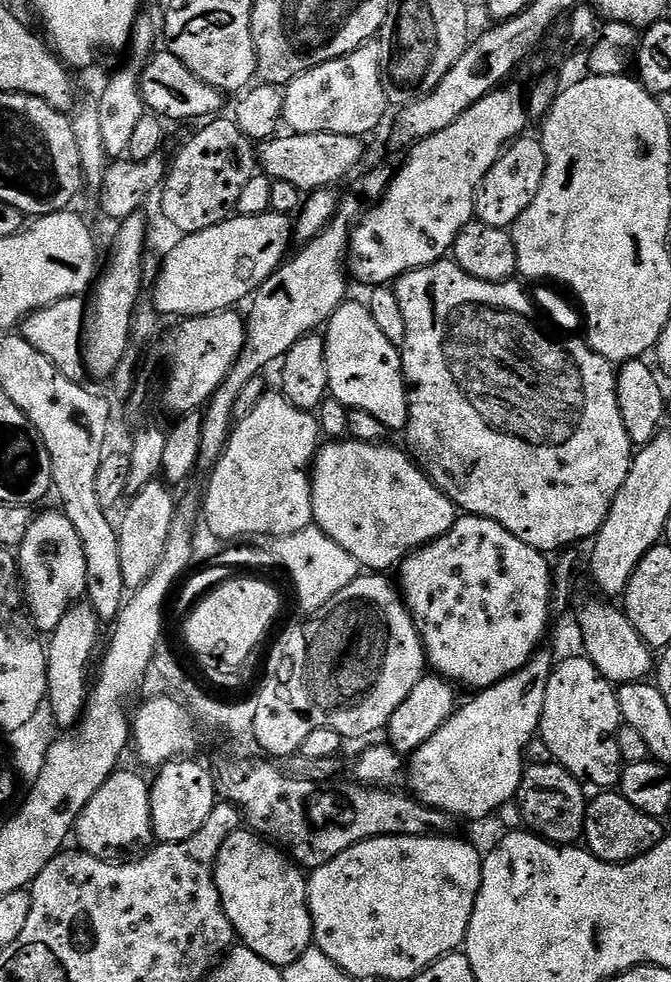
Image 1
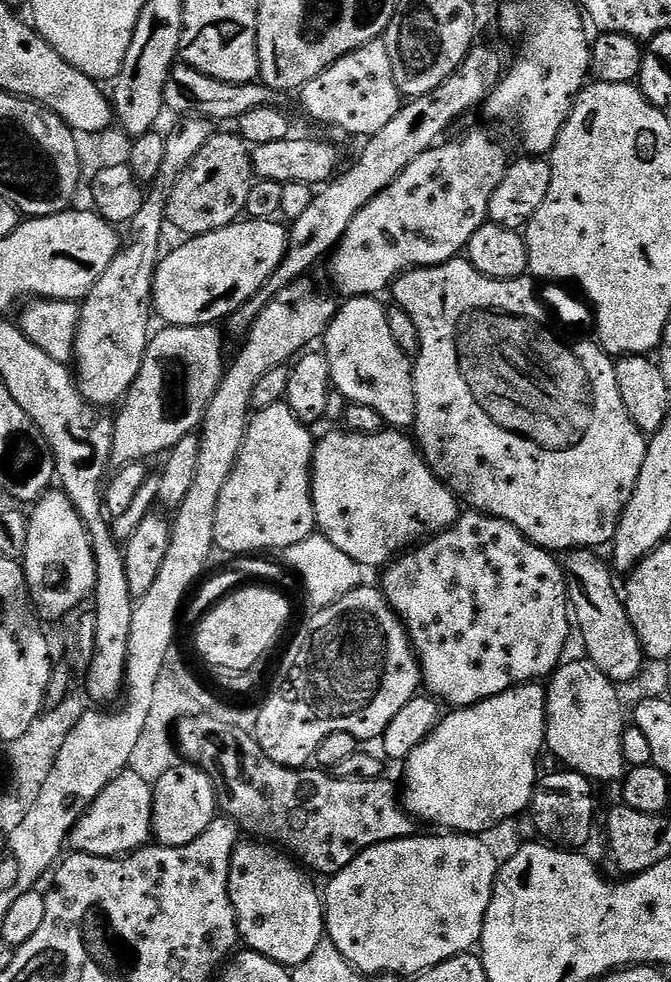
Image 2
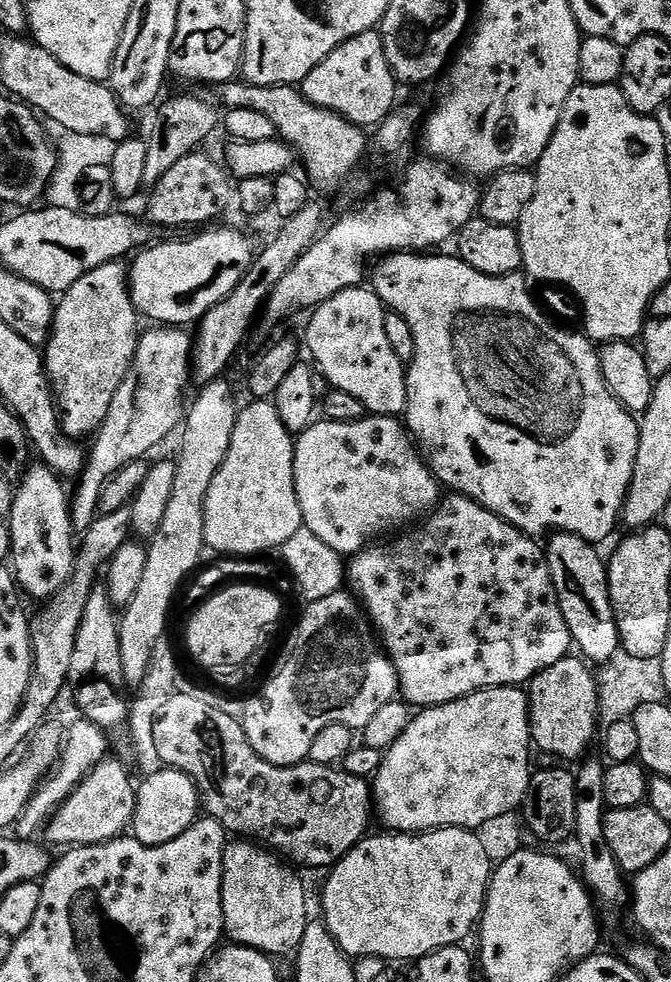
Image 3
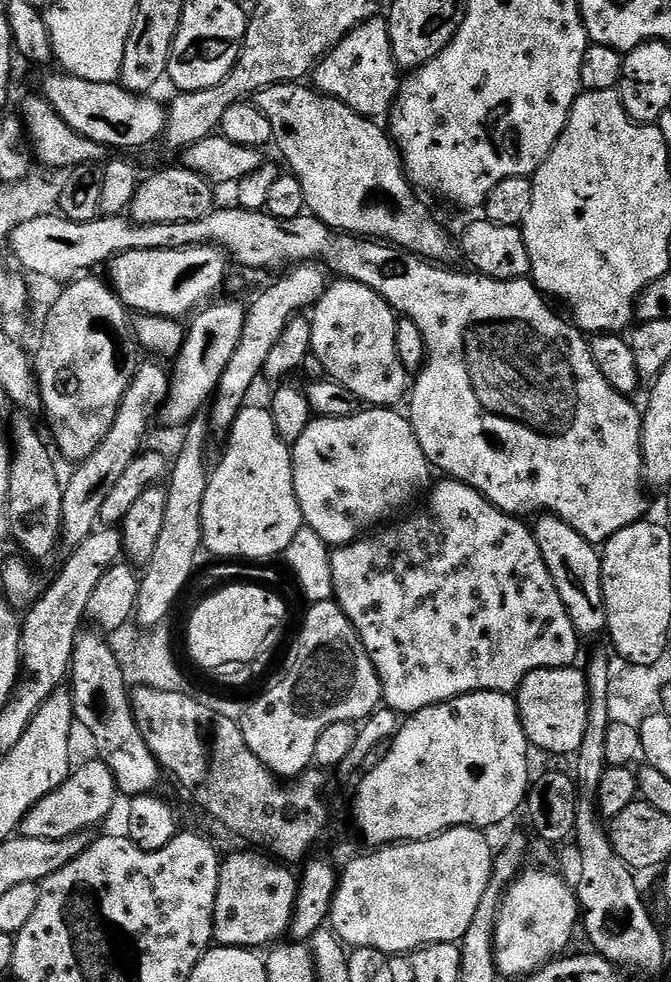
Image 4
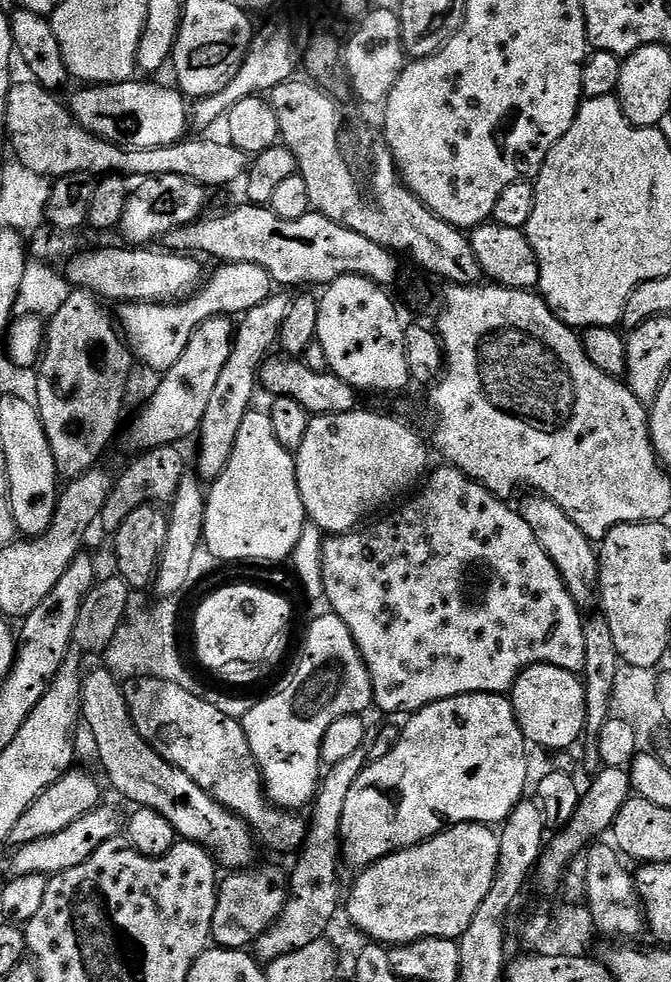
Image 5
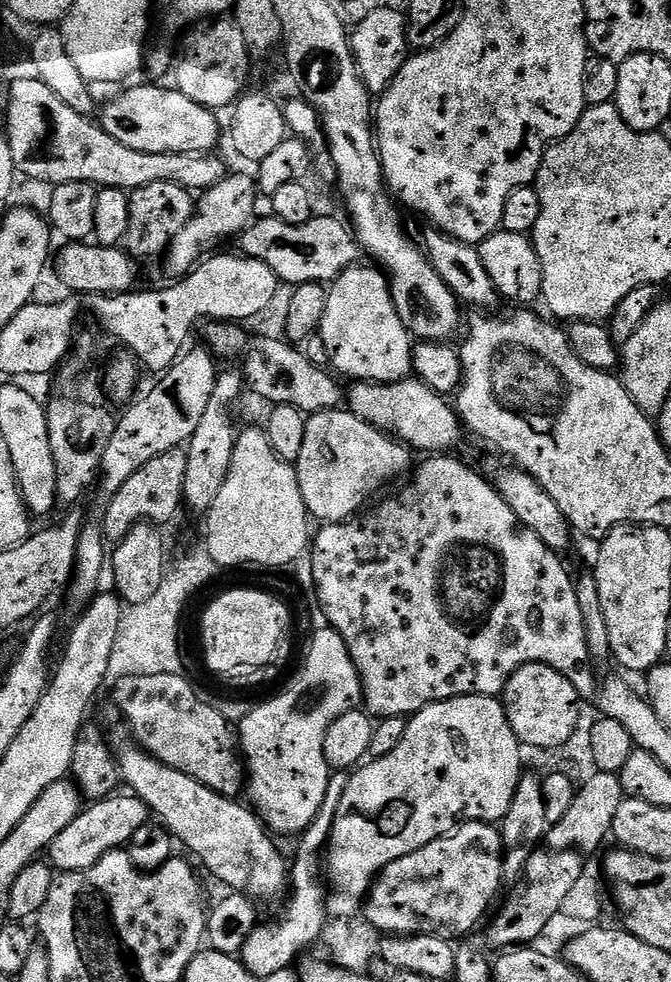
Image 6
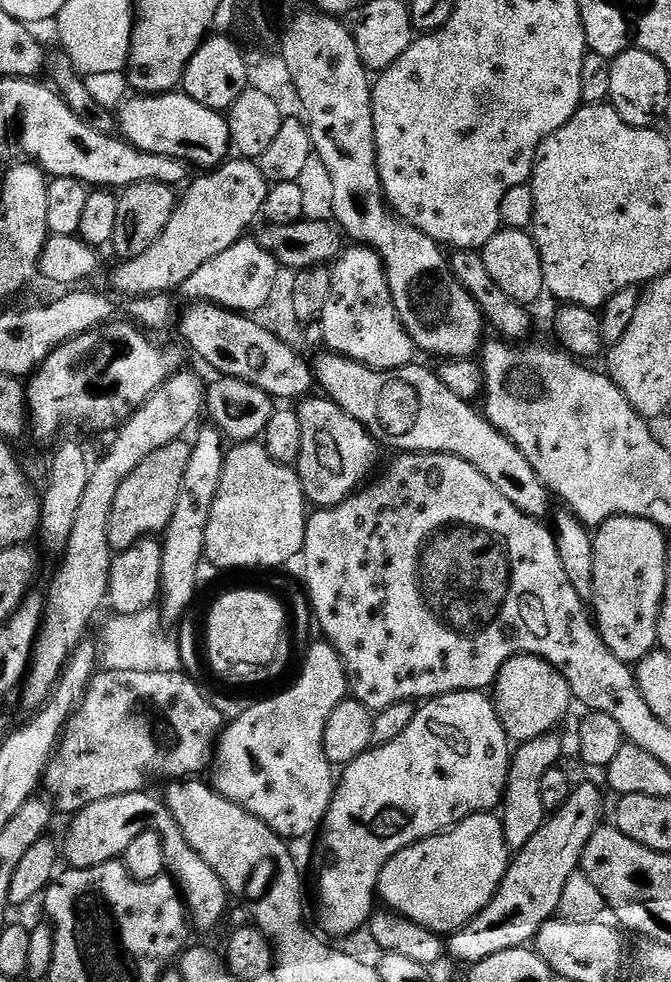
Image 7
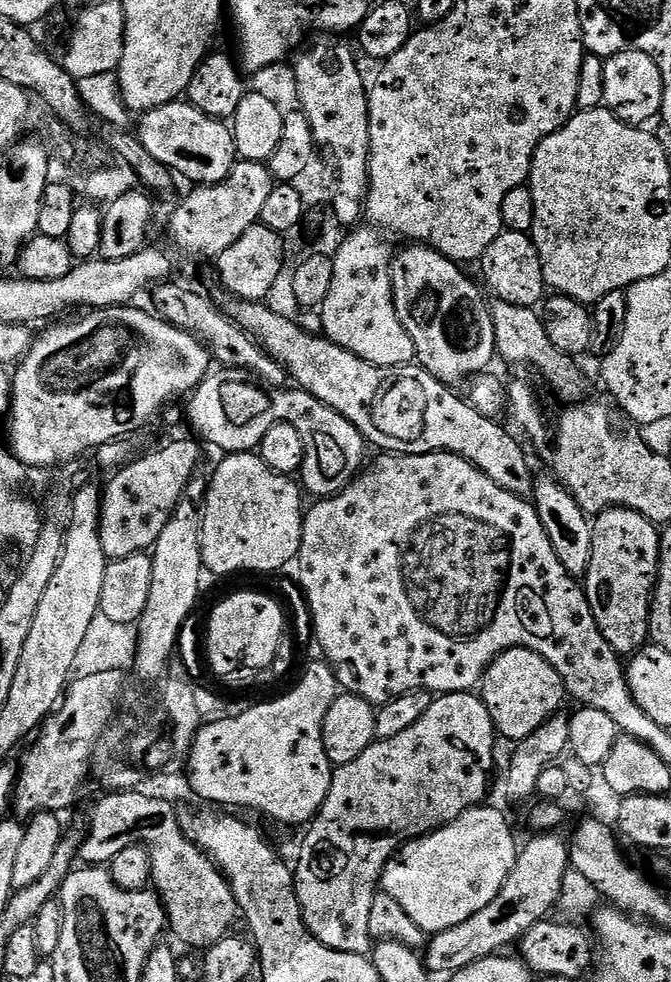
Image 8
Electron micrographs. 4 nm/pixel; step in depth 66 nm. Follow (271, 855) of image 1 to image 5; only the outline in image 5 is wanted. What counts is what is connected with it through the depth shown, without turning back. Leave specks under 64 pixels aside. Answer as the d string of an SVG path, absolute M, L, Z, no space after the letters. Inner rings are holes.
M252 866L247 869L241 869L233 871L232 873L229 873L227 876L229 876L225 881L224 879L219 883L219 886L217 887L217 898L216 898L216 904L215 904L215 910L214 914L212 915L211 920L211 941L217 946L221 948L234 948L237 950L245 949L246 947L249 947L255 939L265 931L277 919L279 916L281 910L284 908L284 903L287 900L287 879L285 876L285 873L281 873L278 869L272 868L270 866L262 866L260 868L256 868L257 866Z

